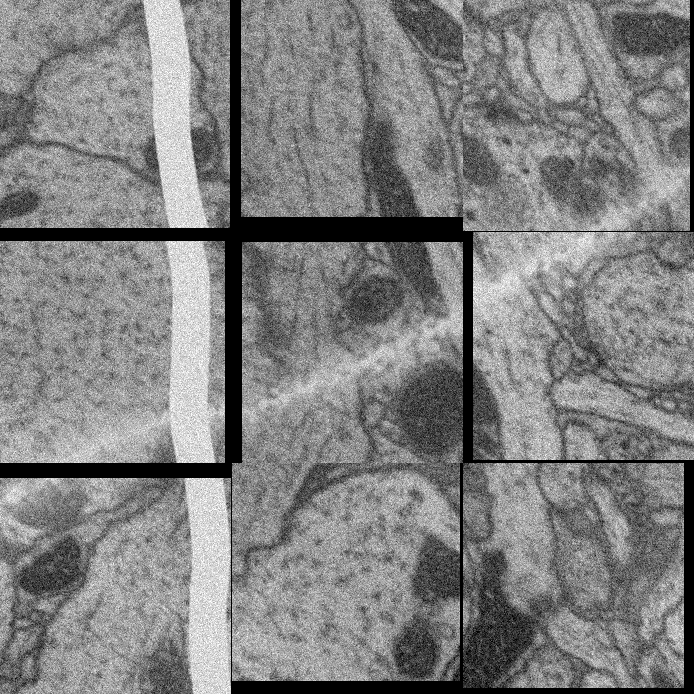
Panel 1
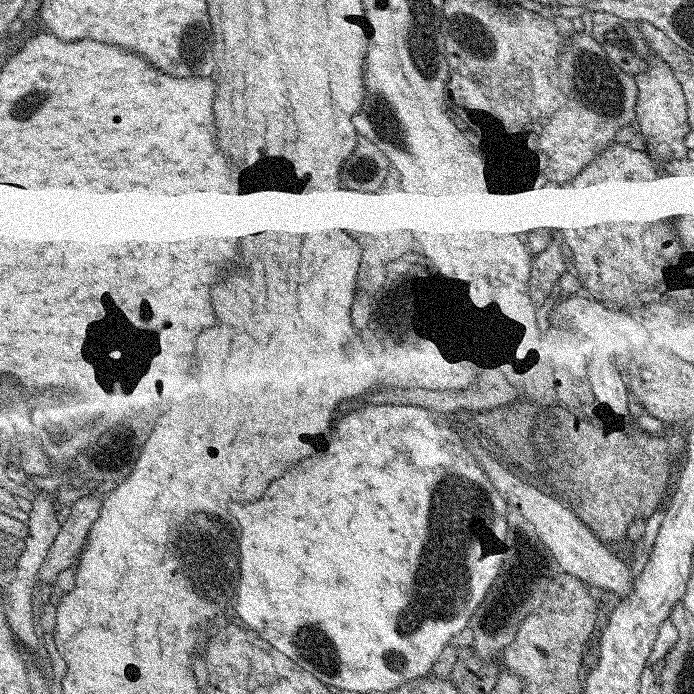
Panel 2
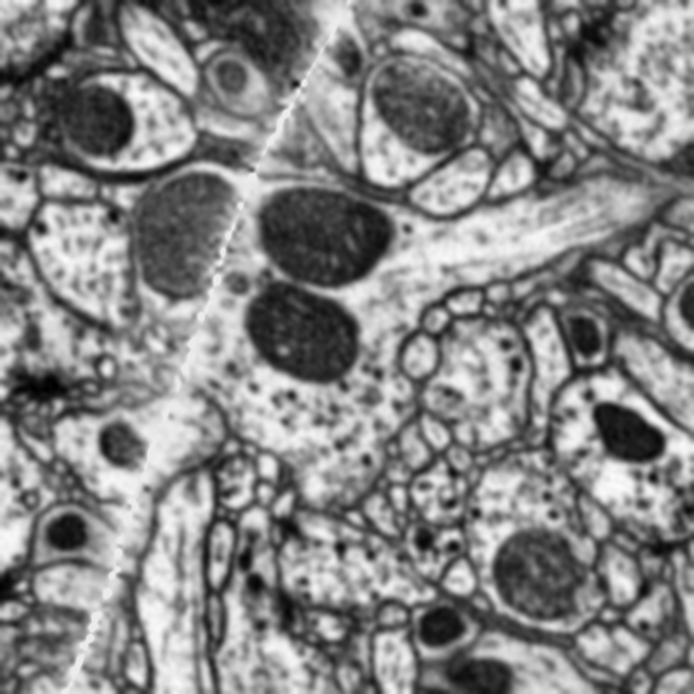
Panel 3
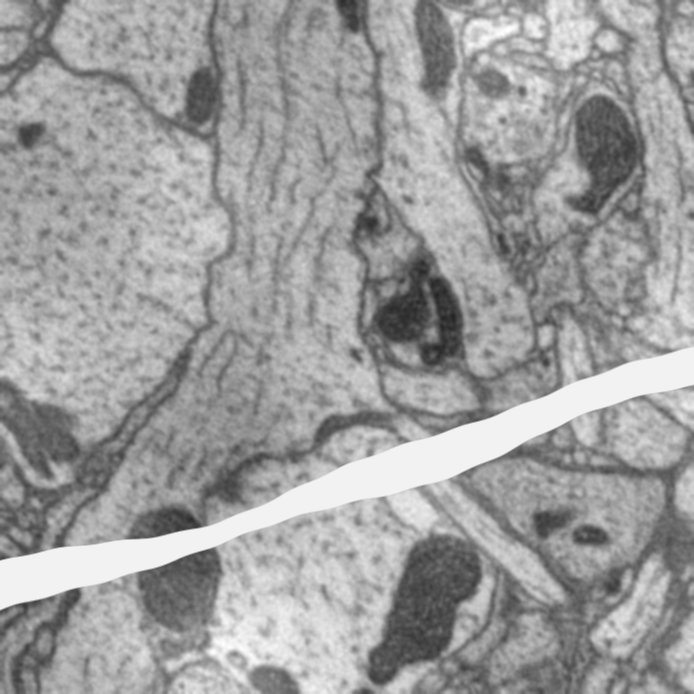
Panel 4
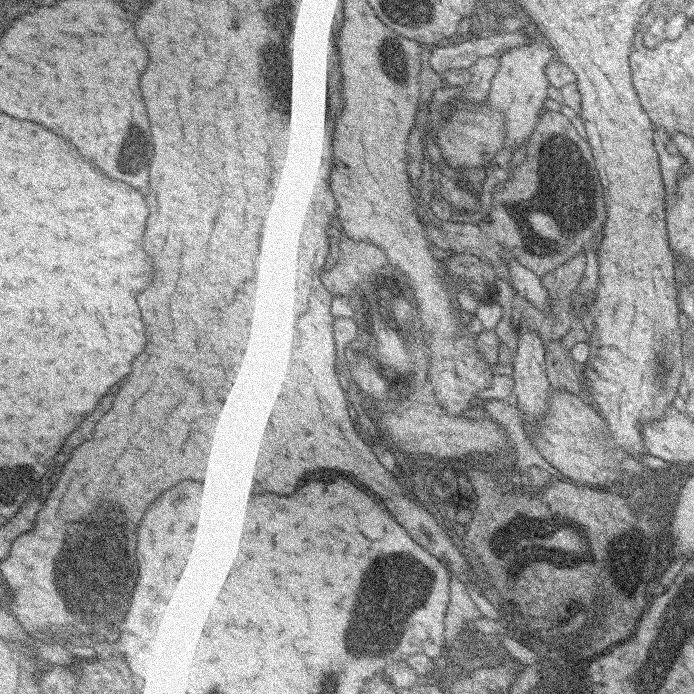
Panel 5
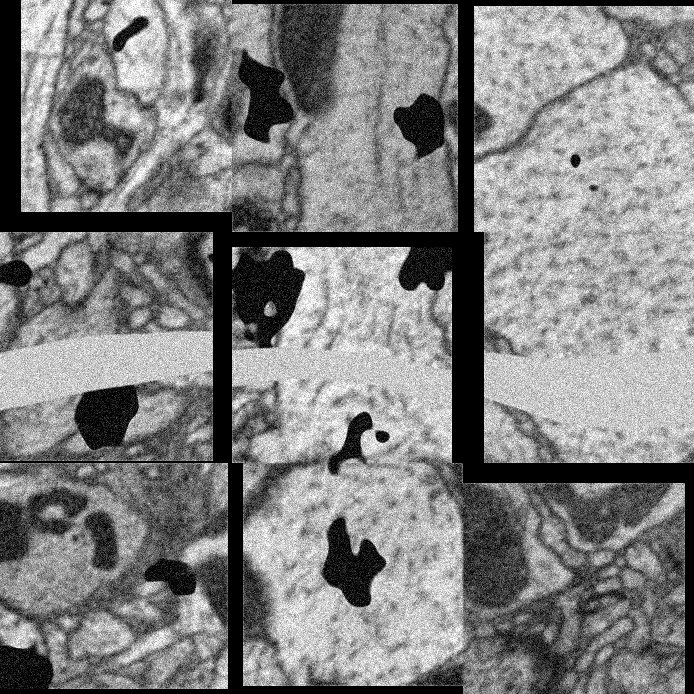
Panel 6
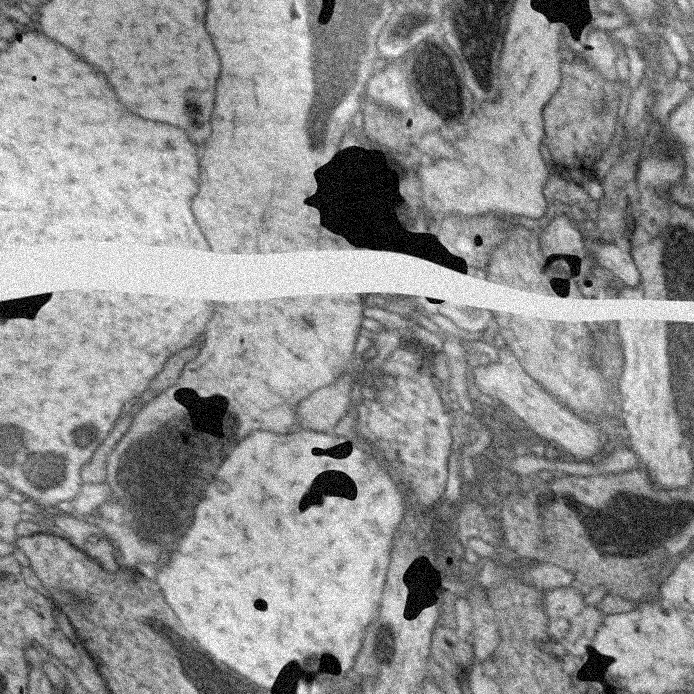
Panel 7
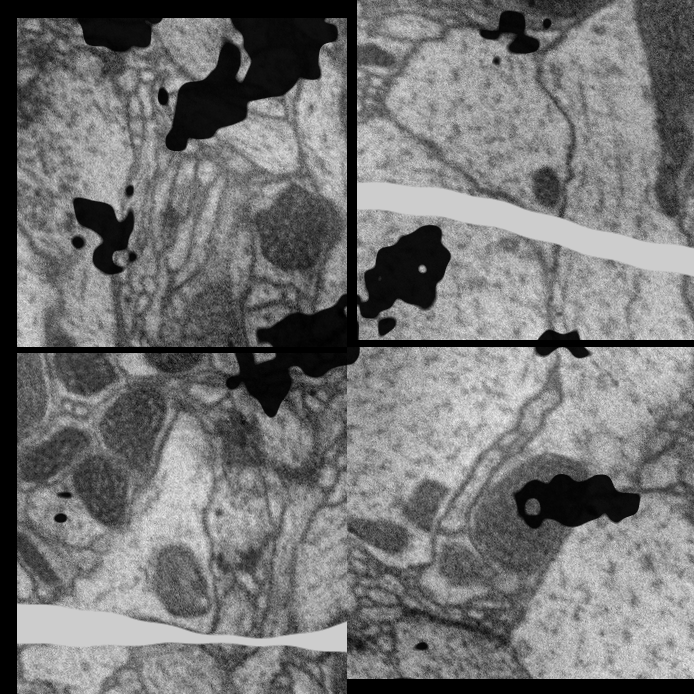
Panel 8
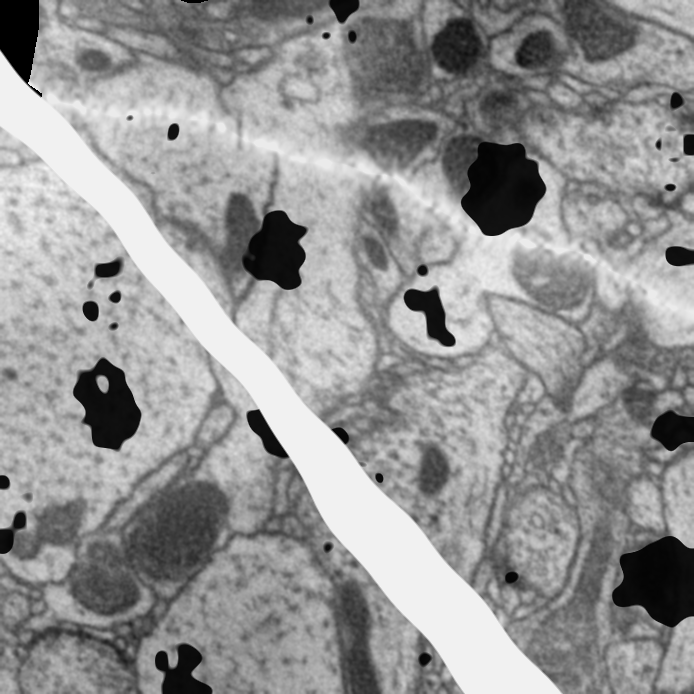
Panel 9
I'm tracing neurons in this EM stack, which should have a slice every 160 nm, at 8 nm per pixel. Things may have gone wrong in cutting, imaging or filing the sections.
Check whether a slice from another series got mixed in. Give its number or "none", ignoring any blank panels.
3

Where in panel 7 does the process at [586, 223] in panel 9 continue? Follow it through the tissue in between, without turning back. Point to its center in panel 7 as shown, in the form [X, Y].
[581, 123]

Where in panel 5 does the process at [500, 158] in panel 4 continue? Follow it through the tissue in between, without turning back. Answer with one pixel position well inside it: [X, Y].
[468, 139]

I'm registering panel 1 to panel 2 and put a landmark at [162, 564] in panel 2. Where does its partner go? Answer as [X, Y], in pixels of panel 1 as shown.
[107, 666]

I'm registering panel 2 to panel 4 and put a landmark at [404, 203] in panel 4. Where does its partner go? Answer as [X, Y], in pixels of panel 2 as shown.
[383, 146]

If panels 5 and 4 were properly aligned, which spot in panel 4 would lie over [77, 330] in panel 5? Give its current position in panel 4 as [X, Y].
[132, 297]

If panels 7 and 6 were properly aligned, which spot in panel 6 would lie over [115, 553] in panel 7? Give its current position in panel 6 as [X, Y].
[533, 603]

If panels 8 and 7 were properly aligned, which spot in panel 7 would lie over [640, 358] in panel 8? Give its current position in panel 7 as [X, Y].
[284, 307]

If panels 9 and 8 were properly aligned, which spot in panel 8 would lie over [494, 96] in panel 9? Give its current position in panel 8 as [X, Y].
[108, 403]

